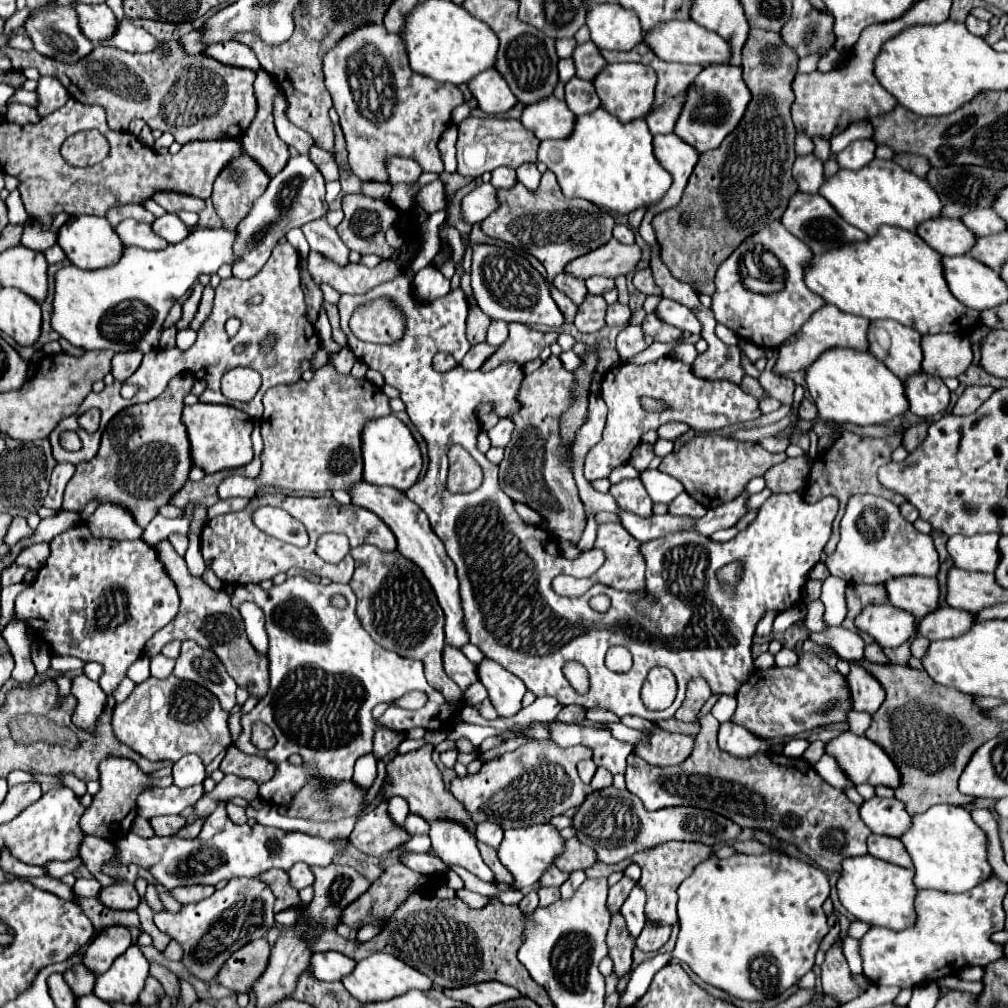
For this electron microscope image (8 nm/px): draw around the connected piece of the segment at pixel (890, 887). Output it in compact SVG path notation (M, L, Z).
M871 855L853 857L843 861L843 873L837 881L839 901L843 907L855 915L859 921L865 921L869 925L887 927L887 929L907 929L915 927L915 883L913 883L915 871L903 869L899 865L891 865L887 861L875 859Z

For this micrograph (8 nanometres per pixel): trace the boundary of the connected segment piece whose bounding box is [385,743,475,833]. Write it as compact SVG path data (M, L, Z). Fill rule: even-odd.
M427 743L415 751L397 755L389 765L387 765L387 773L391 777L391 783L385 785L385 799L389 799L391 795L401 795L403 799L407 799L411 813L419 813L425 821L431 823L431 819L459 819L461 823L467 823L467 827L471 827L471 833L475 833L475 823L471 821L471 817L467 815L467 811L463 809L463 805L451 795L449 791L445 791L442 774L437 765L431 759L433 753L433 745Z

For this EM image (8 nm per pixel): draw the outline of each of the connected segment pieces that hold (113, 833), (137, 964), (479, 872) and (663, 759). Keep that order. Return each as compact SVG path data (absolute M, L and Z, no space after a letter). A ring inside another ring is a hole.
M107 757L101 767L101 791L95 795L93 805L85 811L85 815L80 819L80 827L87 835L95 835L95 837L103 837L103 839L117 839L121 835L127 835L135 815L137 815L137 805L135 799L137 795L143 791L143 787L147 785L157 787L168 787L173 784L172 776L167 776L159 779L153 779L149 775L145 775L143 771L139 771L137 763L123 759L123 757ZM127 819L127 825L123 825L123 821Z
M131 945L115 963L97 977L93 993L107 1003L127 1003L133 1005L139 1001L139 995L149 977L149 961L139 951L137 945Z
M435 821L429 831L433 853L447 865L461 865L483 881L493 881L491 869L483 863L475 837L459 823Z
M625 717L625 725L633 729L649 729L651 739L649 743L639 743L635 745L635 755L645 759L647 763L655 767L669 767L669 765L679 765L687 755L693 751L693 737L689 735L679 735L679 733L667 733L659 729L655 723L641 719L641 717Z

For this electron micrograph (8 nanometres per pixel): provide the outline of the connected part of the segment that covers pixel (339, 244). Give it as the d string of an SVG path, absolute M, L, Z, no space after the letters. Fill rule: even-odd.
M323 217L303 225L301 231L305 233L305 239L309 241L311 251L319 251L321 255L327 255L327 259L331 259L333 263L339 263L339 267L349 263L347 245L339 239L337 231L331 229Z

